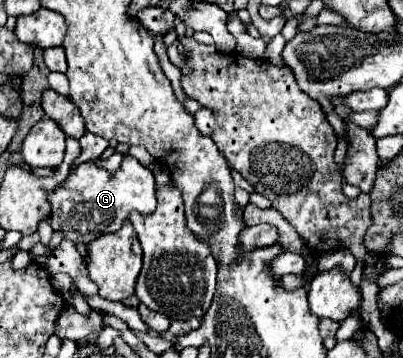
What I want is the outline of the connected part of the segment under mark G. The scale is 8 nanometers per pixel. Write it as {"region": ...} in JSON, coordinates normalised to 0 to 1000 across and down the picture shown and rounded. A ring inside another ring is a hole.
{"region":[[[310,436],[290,480],[270,480],[236,453],[201,453],[181,469],[166,508],[136,520],[122,542],[127,564],[127,631],[136,648],[156,648],[161,665],[196,665],[196,682],[221,682],[251,654],[290,648],[320,609],[320,592],[365,601],[380,595],[385,503],[380,480],[350,464],[330,436]]]}

